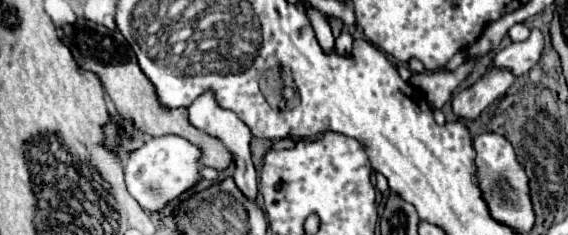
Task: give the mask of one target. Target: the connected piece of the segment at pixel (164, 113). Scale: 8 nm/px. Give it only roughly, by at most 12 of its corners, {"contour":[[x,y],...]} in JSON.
{"contour":[[78,20],[62,32],[82,68],[100,76],[118,112],[150,136],[176,134],[214,170],[230,150],[162,108],[120,32]]}

